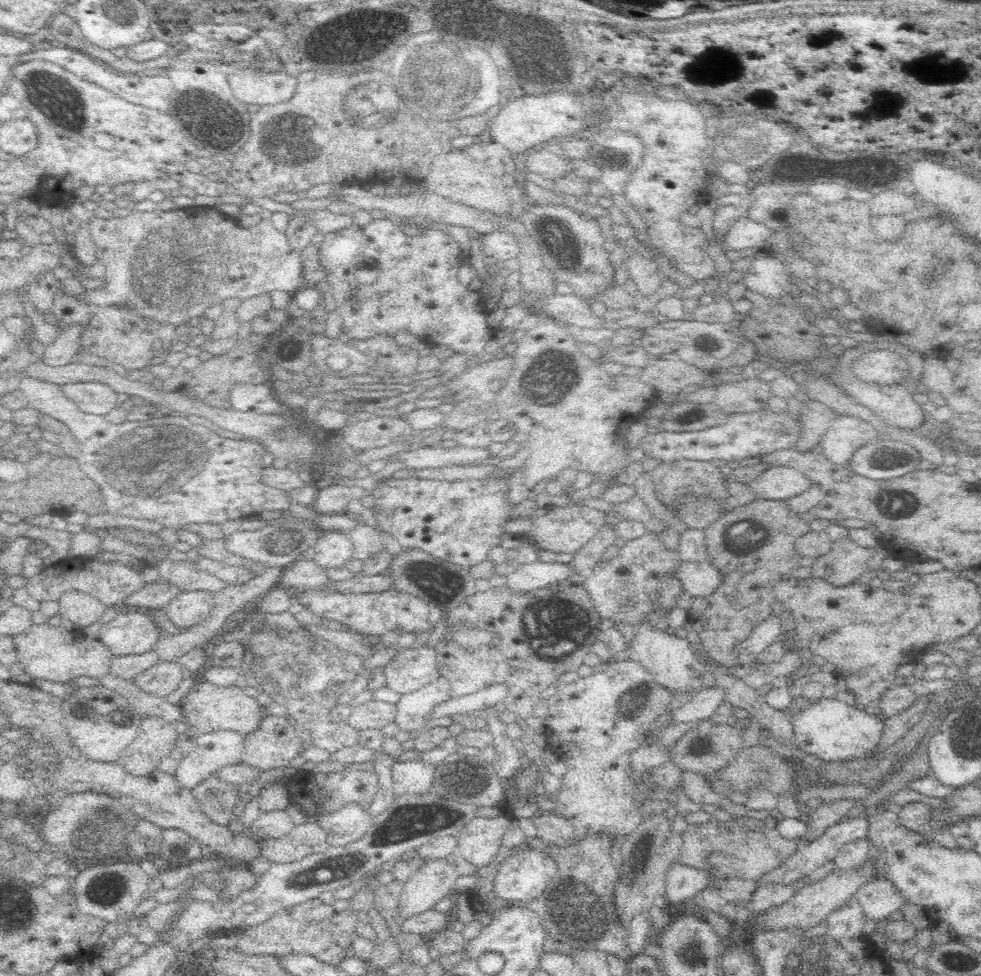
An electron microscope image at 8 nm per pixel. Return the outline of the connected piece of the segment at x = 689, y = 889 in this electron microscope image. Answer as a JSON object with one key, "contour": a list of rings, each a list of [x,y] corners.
{"contour":[[[680,862],[672,864],[665,879],[665,898],[670,908],[676,908],[686,899],[704,890],[710,884],[710,874],[706,870],[696,870]]]}

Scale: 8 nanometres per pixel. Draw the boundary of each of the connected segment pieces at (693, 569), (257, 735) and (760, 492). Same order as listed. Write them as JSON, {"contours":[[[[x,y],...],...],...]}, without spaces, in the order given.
{"contours":[[[[682,562],[676,576],[680,578],[680,582],[690,596],[702,596],[702,598],[718,590],[724,580],[724,574],[706,562],[699,565]]],[[[266,716],[260,727],[244,738],[244,746],[246,746],[246,754],[242,756],[244,764],[250,764],[261,771],[272,770],[272,768],[285,767],[296,756],[300,756],[307,746],[302,746],[302,738],[296,734],[297,730],[294,728],[290,720],[282,716]]],[[[776,466],[762,472],[758,484],[750,484],[756,498],[764,500],[786,500],[798,496],[810,488],[811,480],[802,472],[786,466]]]]}

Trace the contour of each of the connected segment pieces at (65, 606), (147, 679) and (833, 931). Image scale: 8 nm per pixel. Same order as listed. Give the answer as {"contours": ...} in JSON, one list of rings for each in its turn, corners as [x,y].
{"contours":[[[[66,592],[60,598],[60,614],[78,626],[98,626],[98,618],[106,612],[106,606],[82,592]]],[[[159,661],[158,664],[144,670],[142,674],[138,674],[132,682],[148,694],[162,697],[172,694],[185,678],[182,666],[176,661]]],[[[854,898],[848,899],[836,912],[831,912],[820,924],[814,927],[814,936],[832,936],[840,938],[858,938],[862,936],[862,927],[866,916],[862,905]]]]}

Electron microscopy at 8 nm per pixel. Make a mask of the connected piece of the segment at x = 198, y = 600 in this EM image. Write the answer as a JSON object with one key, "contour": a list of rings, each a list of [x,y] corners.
{"contour":[[[206,590],[177,594],[166,608],[168,618],[172,626],[188,630],[202,618],[202,612],[210,610],[210,602],[212,602],[212,596]]]}

